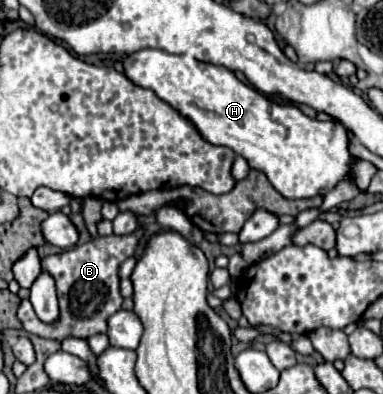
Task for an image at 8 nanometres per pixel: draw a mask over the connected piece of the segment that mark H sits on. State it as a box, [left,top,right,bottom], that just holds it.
[124,48,360,200]

